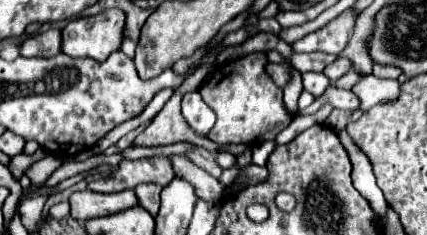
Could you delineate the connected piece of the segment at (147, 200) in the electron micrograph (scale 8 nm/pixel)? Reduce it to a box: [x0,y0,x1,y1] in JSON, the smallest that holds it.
[135,184,163,217]

